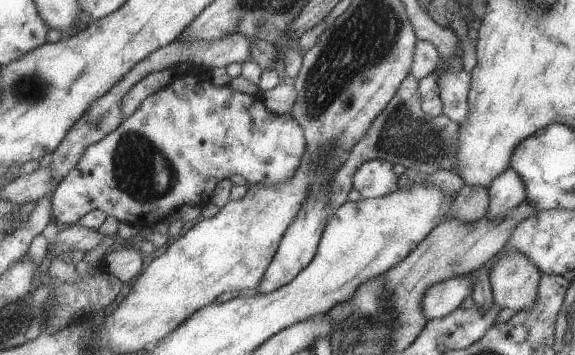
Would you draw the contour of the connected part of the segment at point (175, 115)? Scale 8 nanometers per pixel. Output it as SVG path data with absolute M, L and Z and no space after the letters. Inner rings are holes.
M187 72L185 74L176 75L173 80L157 92L152 92L143 99L143 102L128 117L125 117L115 130L107 133L99 142L89 145L83 151L82 156L77 164L54 186L50 203L52 206L53 221L66 222L70 225L77 224L79 218L87 214L90 210L98 208L105 212L106 216L113 216L118 222L123 222L137 228L145 226L153 226L162 220L165 220L170 214L183 205L201 206L203 203L211 199L213 188L219 180L229 178L231 174L239 174L246 180L246 185L265 184L265 186L275 186L275 184L285 184L285 180L289 180L291 176L295 176L293 172L297 170L301 156L305 152L305 140L300 126L292 119L290 114L273 114L269 112L262 99L259 96L249 96L248 94L235 92L226 84L224 86L215 86L211 83L206 74L198 72Z

